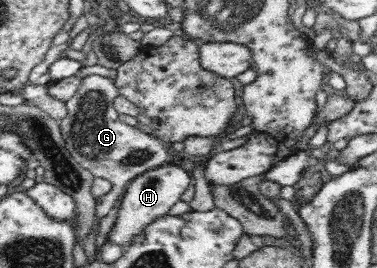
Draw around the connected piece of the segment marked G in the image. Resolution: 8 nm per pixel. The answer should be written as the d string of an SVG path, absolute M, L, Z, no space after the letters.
M86 76L78 92L65 102L66 114L58 120L68 153L95 177L105 178L112 183L112 190L96 201L96 211L100 218L106 216L112 206L116 206L124 188L135 176L160 167L168 156L168 150L164 149L161 139L119 120L119 114L112 105L118 94L115 82L110 76Z

